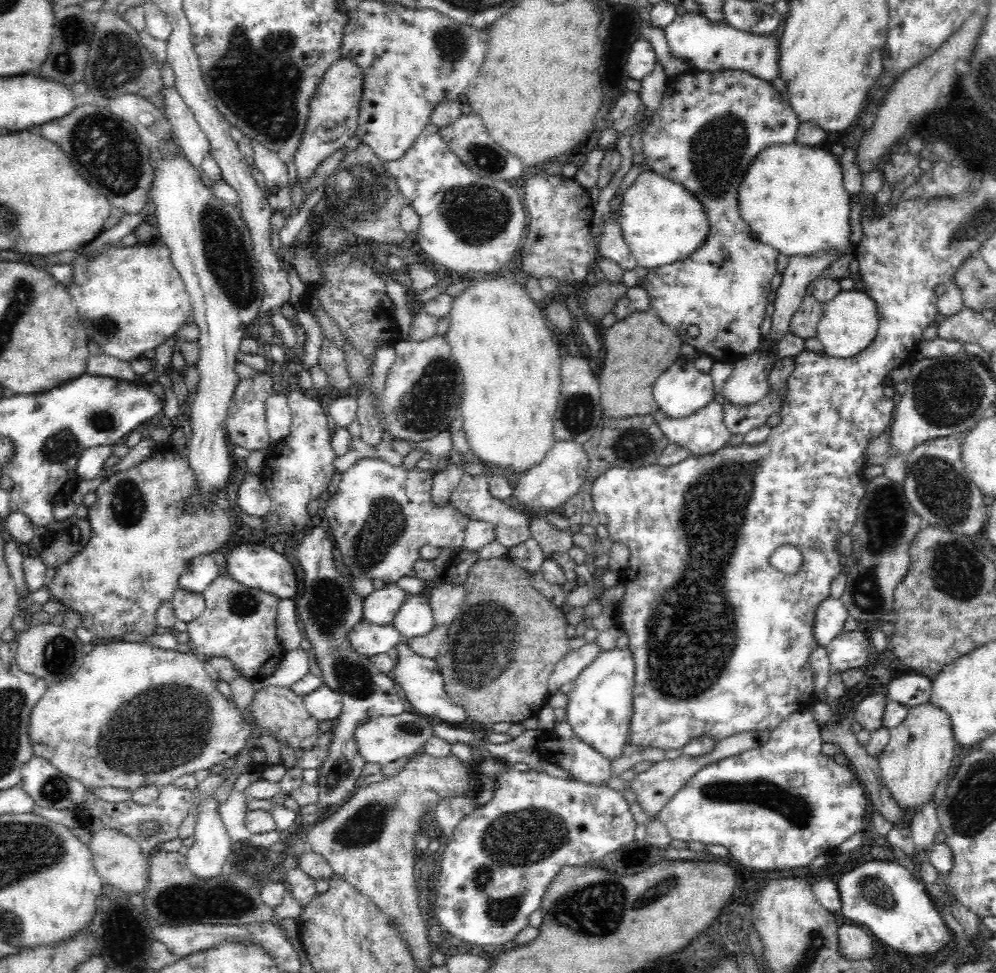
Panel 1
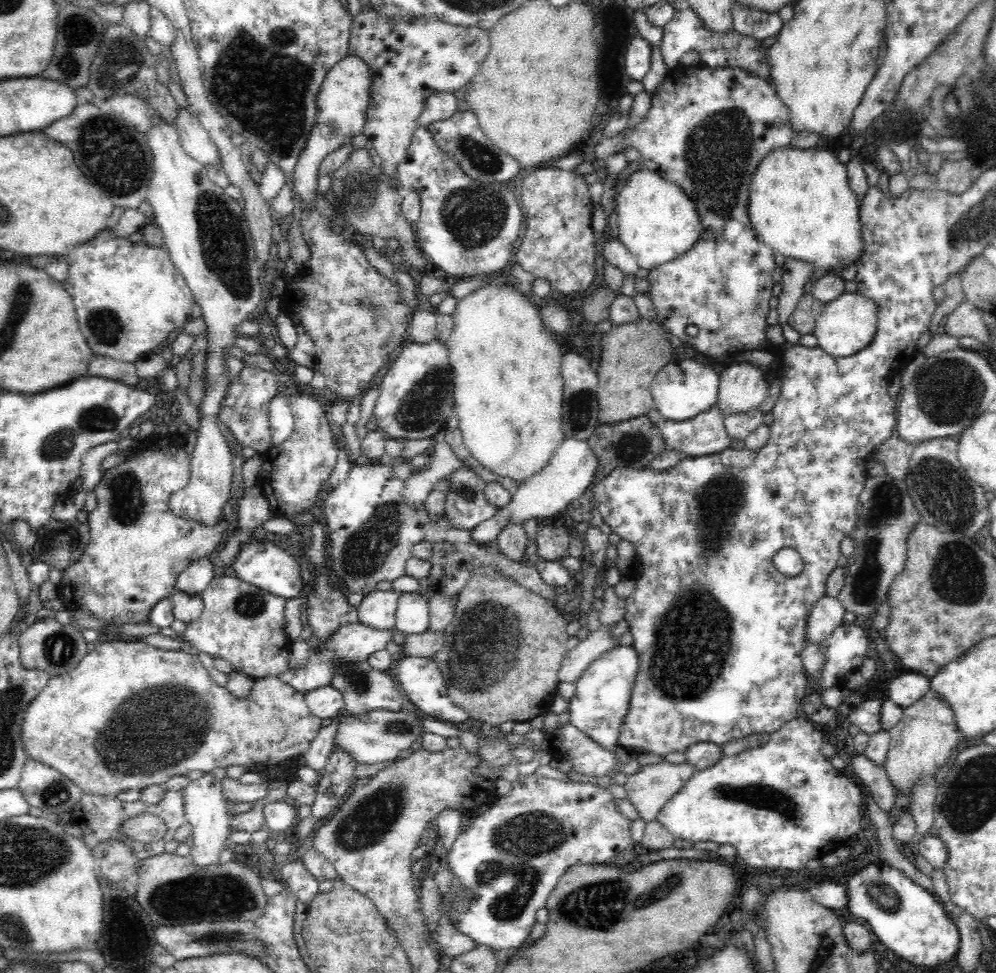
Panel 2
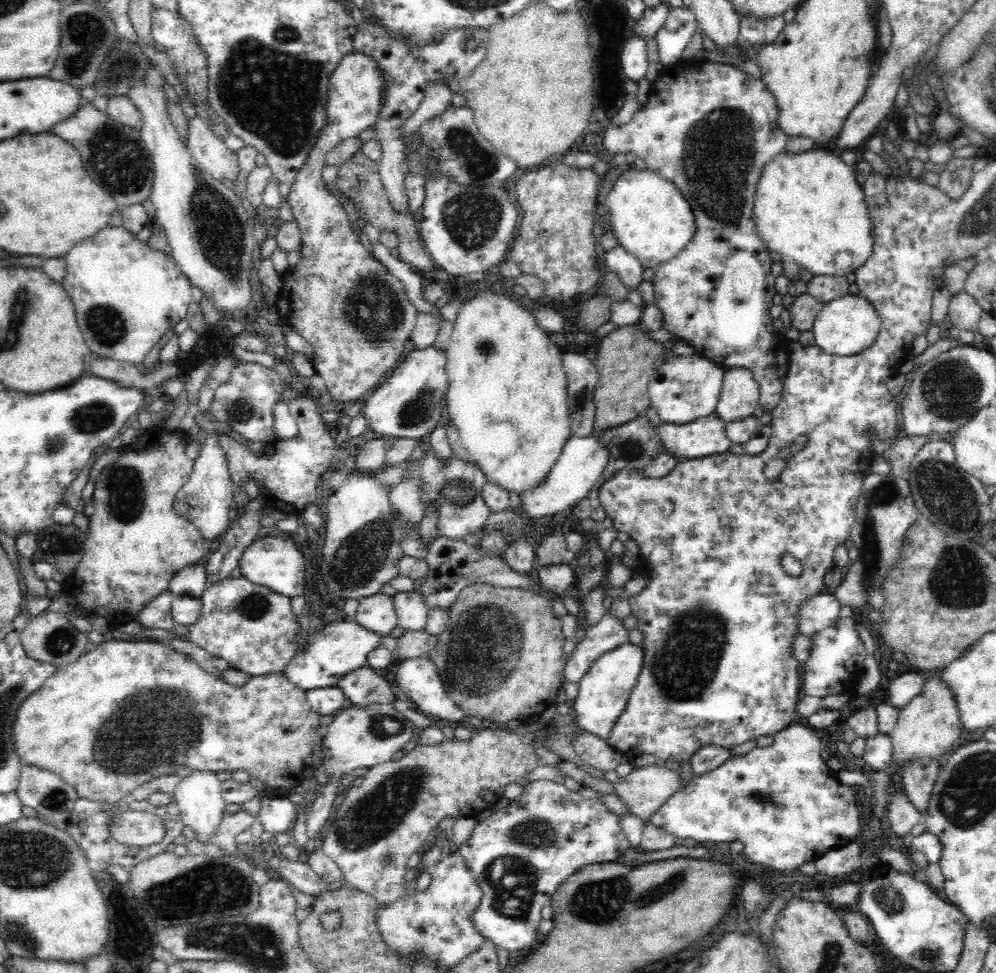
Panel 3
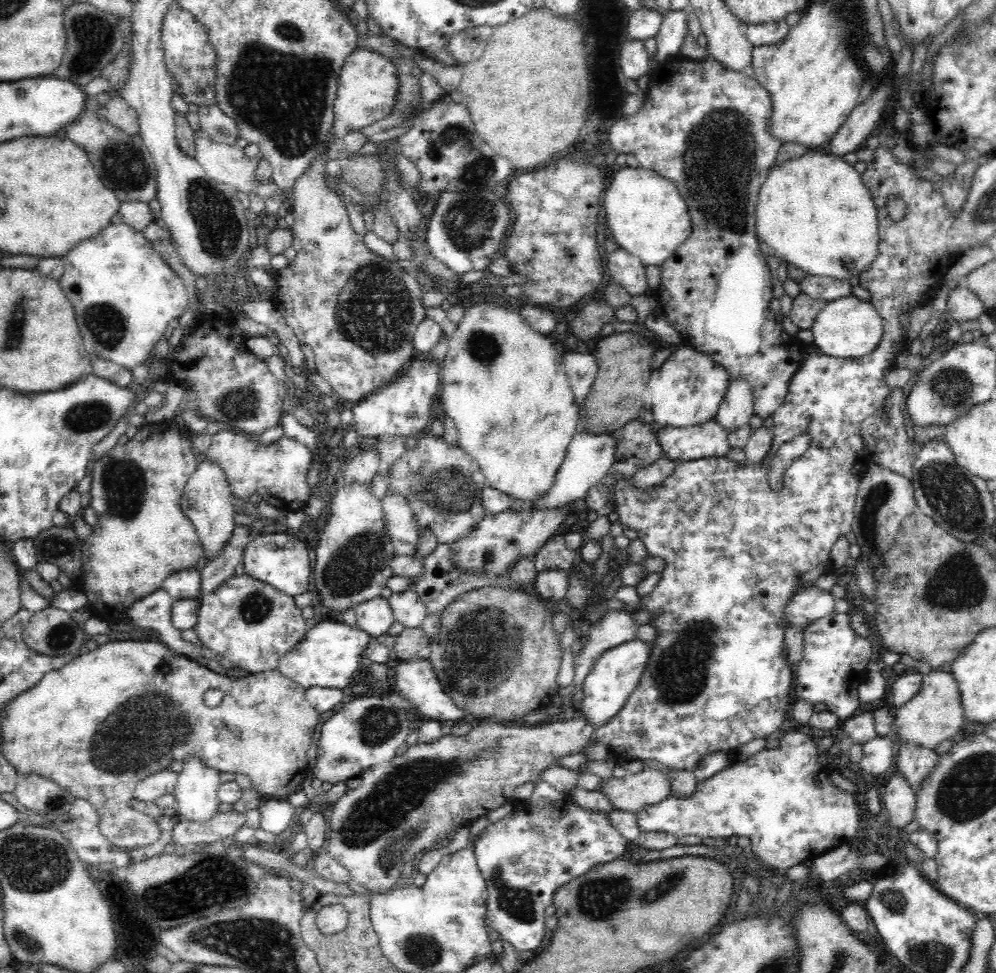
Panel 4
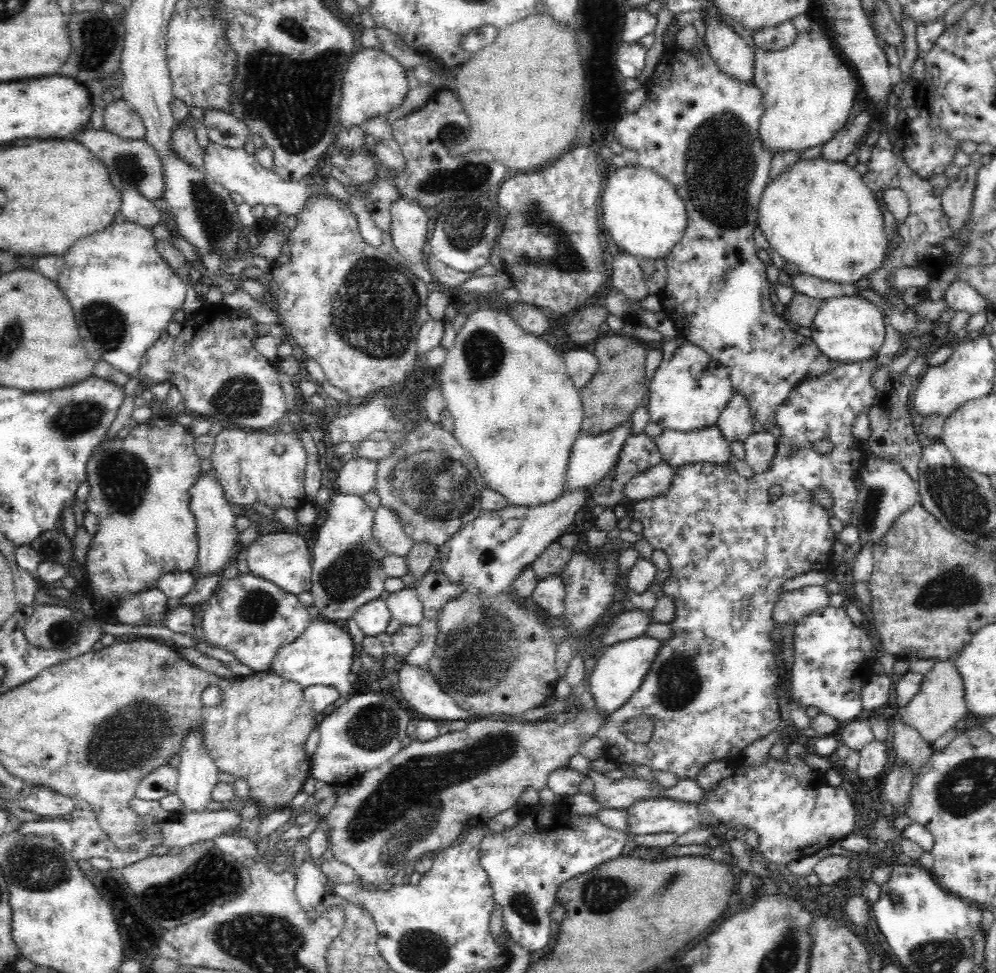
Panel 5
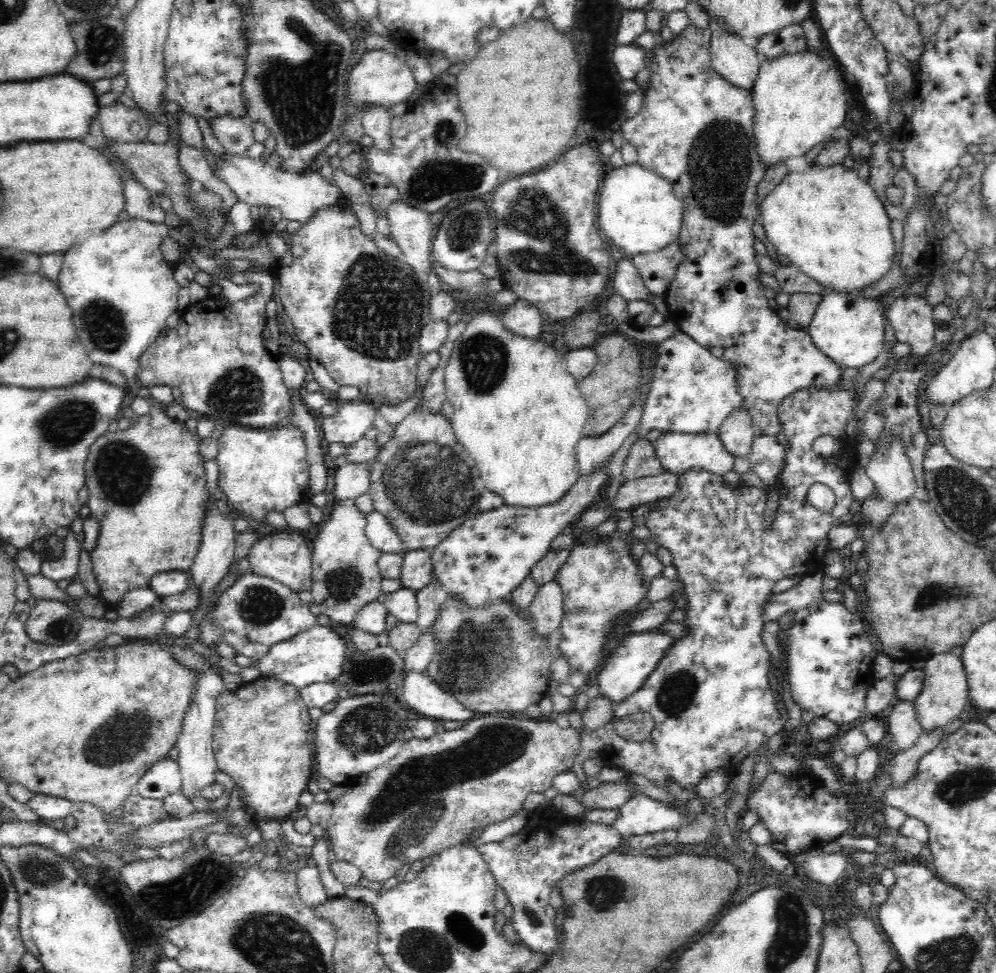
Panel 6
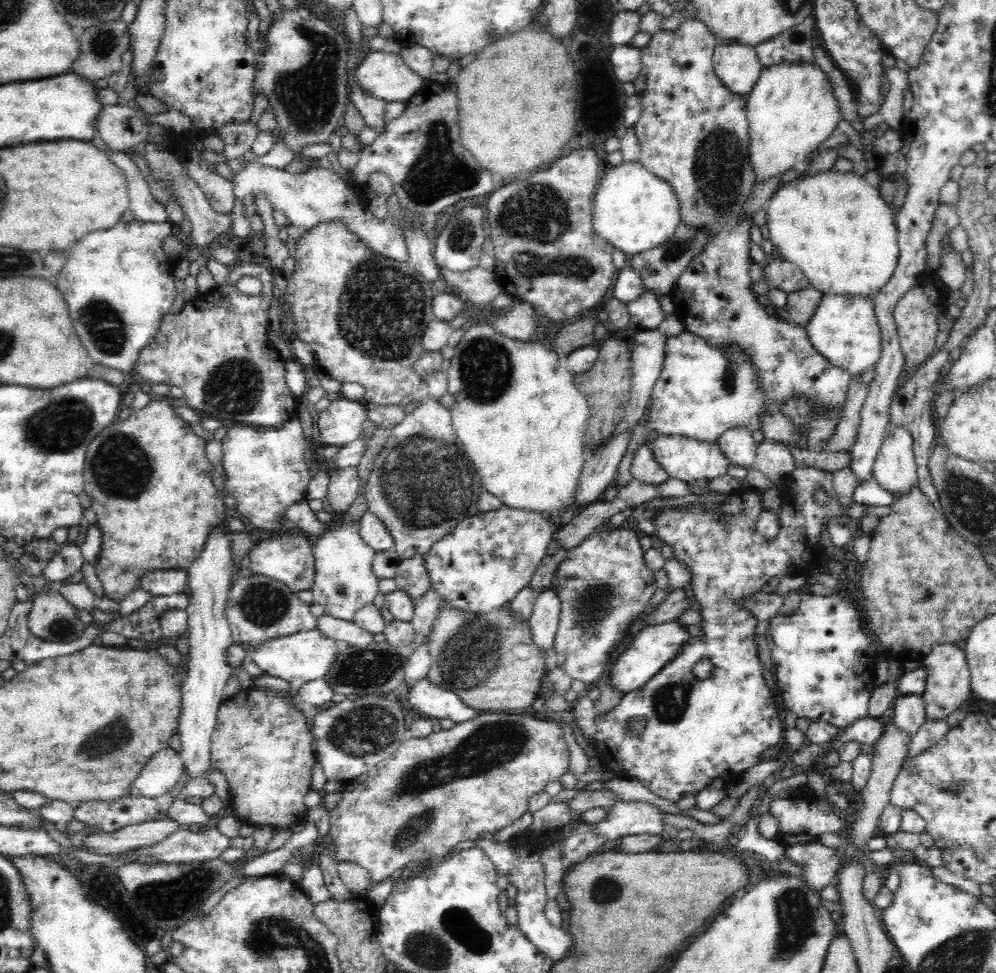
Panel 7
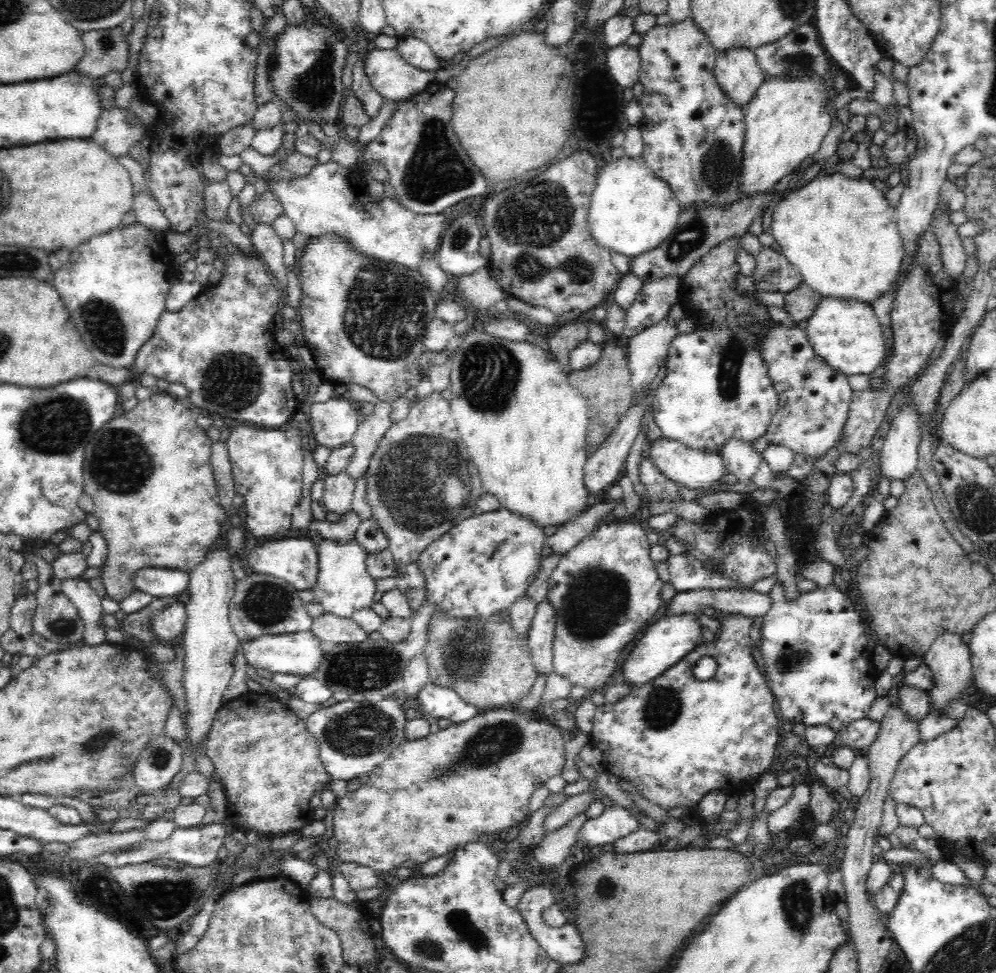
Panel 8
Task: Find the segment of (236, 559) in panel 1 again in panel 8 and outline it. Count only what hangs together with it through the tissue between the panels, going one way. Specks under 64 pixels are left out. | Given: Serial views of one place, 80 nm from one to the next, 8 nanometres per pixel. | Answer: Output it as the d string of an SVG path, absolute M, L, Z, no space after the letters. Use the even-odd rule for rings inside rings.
M286 537L264 542L256 546L249 555L247 570L256 574L267 574L292 585L297 591L315 586L318 572L318 554L308 538Z

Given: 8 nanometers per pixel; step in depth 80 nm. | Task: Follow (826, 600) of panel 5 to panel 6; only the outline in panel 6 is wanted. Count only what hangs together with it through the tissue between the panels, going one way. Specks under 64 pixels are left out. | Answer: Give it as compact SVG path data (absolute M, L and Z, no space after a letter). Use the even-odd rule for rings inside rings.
M823 571L805 575L797 586L784 592L772 593L764 608L763 619L778 621L782 615L788 615L790 612L796 614L801 609L810 608L812 603L821 601L824 592L822 576Z

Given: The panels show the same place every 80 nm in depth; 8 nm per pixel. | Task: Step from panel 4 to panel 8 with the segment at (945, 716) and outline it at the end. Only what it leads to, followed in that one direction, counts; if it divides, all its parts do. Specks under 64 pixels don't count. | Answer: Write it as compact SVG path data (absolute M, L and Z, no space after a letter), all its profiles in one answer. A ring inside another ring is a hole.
M954 634L937 636L928 652L923 656L923 663L932 671L932 688L928 690L930 701L930 712L944 716L947 706L956 699L960 699L964 689L970 684L973 678L970 651L963 637Z

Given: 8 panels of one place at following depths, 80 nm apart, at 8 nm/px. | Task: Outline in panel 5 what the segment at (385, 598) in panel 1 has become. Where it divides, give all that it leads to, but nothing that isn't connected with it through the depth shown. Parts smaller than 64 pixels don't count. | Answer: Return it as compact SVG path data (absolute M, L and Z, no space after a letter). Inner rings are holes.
M378 598L360 606L356 610L354 619L366 637L376 637L387 631L392 616L387 602Z

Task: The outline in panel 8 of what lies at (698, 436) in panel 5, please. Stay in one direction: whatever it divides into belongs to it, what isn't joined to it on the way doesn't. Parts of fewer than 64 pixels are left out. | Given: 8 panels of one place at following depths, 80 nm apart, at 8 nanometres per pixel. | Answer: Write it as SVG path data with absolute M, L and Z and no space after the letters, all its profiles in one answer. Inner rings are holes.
M659 437L649 442L646 450L650 461L656 465L656 469L668 478L674 484L679 484L683 488L708 488L708 486L721 481L722 476L726 474L724 467L724 458L719 452L707 452L706 450L696 450L685 446L677 440Z

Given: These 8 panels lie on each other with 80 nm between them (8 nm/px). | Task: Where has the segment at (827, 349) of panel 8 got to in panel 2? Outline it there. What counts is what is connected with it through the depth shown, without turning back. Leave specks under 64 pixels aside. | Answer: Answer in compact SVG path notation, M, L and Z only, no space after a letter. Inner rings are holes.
M845 291L838 298L825 303L824 310L817 318L814 335L817 337L818 346L823 352L837 358L845 358L857 354L872 343L876 332L876 303L857 291Z

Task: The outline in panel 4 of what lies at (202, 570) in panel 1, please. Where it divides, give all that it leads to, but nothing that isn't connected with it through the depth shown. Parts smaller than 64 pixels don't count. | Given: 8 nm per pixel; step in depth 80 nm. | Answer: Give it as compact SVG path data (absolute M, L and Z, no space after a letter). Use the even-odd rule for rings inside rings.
M200 567L182 569L171 574L164 582L163 588L169 592L174 601L190 598L199 601L201 592Z

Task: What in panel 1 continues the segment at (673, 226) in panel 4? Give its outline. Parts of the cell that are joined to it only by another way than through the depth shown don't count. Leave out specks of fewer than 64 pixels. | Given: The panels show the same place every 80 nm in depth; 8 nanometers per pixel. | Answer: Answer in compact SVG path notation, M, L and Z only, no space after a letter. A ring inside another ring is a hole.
M642 171L623 193L621 207L624 240L642 268L655 269L684 260L704 244L711 230L705 206L685 186L654 171Z

